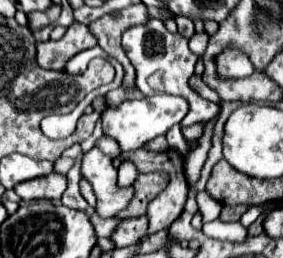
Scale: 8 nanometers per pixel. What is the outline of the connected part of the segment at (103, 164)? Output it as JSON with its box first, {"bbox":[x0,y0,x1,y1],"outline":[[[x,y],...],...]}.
{"bbox":[81,148,135,218],"outline":[[[92,148],[83,155],[81,176],[93,186],[97,204],[95,212],[101,218],[117,216],[131,202],[135,188],[133,186],[117,186],[117,168],[113,160],[98,148]]]}

